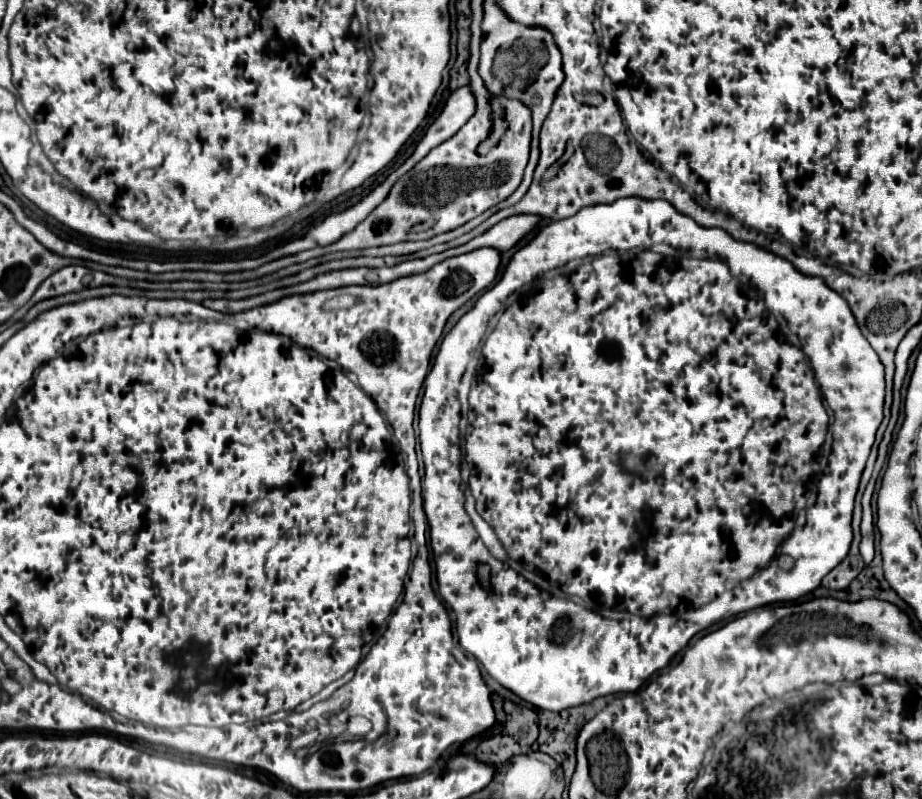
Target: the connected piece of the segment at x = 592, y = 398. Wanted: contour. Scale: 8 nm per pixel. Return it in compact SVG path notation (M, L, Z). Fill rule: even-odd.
M622 198L622 200L618 200L618 202L614 202L614 204L602 204L602 206L590 206L590 208L586 208L586 210L580 210L580 212L578 212L578 214L576 214L576 216L572 216L572 218L566 218L566 220L560 220L560 222L550 222L550 224L546 224L546 226L544 226L544 228L540 228L540 232L538 232L538 234L536 234L536 238L534 238L534 240L532 240L532 242L528 242L528 244L526 244L526 246L524 246L524 248L520 248L520 250L518 250L518 252L516 252L516 254L514 254L514 256L512 256L512 260L510 260L510 264L508 264L508 268L506 268L506 272L504 272L504 276L502 276L502 278L500 278L500 282L498 282L498 284L496 284L496 286L494 286L494 288L490 288L490 290L486 290L486 292L484 292L484 294L482 294L482 296L480 296L480 298L478 298L478 300L476 300L476 304L474 304L474 308L472 308L472 310L470 310L470 312L466 312L466 314L464 314L464 316L462 316L462 318L460 318L460 320L458 320L458 324L456 324L456 326L454 326L454 328L452 328L452 332L450 332L450 334L446 334L446 336L444 336L444 340L442 340L442 344L440 344L440 348L438 348L438 356L436 356L436 360L434 360L434 366L432 366L432 368L430 368L430 374L428 374L428 376L426 376L426 382L424 382L424 396L422 396L422 404L420 404L420 414L418 414L418 426L420 426L420 450L422 450L422 460L424 460L424 480L422 480L422 498L424 498L424 512L425 512L425 514L426 514L426 518L427 518L427 523L428 523L428 524L430 524L430 546L432 546L432 552L434 552L434 562L436 562L436 582L438 582L438 594L440 594L440 596L442 596L442 598L444 598L444 600L446 600L446 602L448 602L448 606L450 606L450 608L452 608L452 610L454 610L454 612L456 612L456 630L458 630L458 642L460 642L460 646L462 646L462 648L464 648L464 650L466 650L466 652L468 652L468 654L472 654L472 656L474 656L474 658L476 658L476 660L478 660L478 662L480 662L480 664L482 664L482 666L484 666L484 668L486 668L486 670L488 670L488 674L490 674L490 676L492 676L492 678L494 678L494 680L498 680L498 682L500 682L500 684L502 684L502 686L504 686L504 688L508 688L508 690L512 690L512 692L514 692L514 694L516 694L516 696L518 696L518 698L522 698L522 700L526 700L526 702L530 702L530 704L532 704L532 706L536 706L536 708L540 708L540 710L554 710L554 712L558 712L558 710L566 710L566 708L572 708L572 706L578 706L578 704L586 704L586 702L592 702L592 700L594 700L594 698L598 698L598 696L608 696L608 694L616 694L616 692L634 692L634 690L638 690L638 688L640 688L640 686L642 686L642 684L644 684L644 680L648 680L648 678L650 678L650 676L652 676L652 674L654 674L654 672L656 672L656 670L660 670L660 668L666 668L666 666L668 666L668 662L670 662L670 660L672 660L672 658L674 658L674 654L676 654L676 652L680 652L680 650L682 650L682 648L684 648L684 646L686 646L686 644L688 644L688 640L691 640L691 638L692 638L692 637L693 637L693 636L694 636L694 635L695 635L695 634L697 634L697 633L698 633L698 632L700 632L700 631L702 631L702 630L704 630L704 629L707 629L707 628L709 628L709 627L710 627L710 626L711 626L711 625L712 625L712 624L714 624L714 623L715 623L715 622L718 622L718 620L721 620L721 619L724 619L724 618L729 618L729 617L731 617L731 616L732 616L732 614L733 614L733 615L737 615L737 614L740 614L740 613L743 613L743 612L748 612L748 610L754 610L754 608L760 608L760 606L766 606L766 604L772 604L772 602L794 602L794 600L798 600L798 598L802 598L802 596L806 596L806 594L810 594L810 592L812 592L812 590L816 590L816 588L818 588L818 586L820 586L820 582L822 582L822 578L824 578L824 576L826 576L826 574L828 574L828 572L830 572L830 570L832 570L832 568L834 568L834 566L838 566L838 564L840 564L840 562L842 562L842 560L844 560L844 558L846 558L846 554L848 554L848 550L850 550L850 544L852 544L852 526L850 526L850 522L852 522L852 506L854 506L854 496L856 496L856 490L858 490L858 484L860 484L860 476L862 476L862 470L864 470L864 466L866 466L866 460L868 460L868 454L870 454L870 448L872 448L872 444L874 444L874 434L876 434L876 430L878 430L878 426L880 426L880 422L882 422L882 406L884 406L884 386L886 386L886 384L884 384L884 366L882 366L882 362L880 362L880 358L878 358L878 354L876 354L876 352L874 352L874 348L872 348L872 346L870 346L870 344L868 344L868 340L866 340L866 338L864 338L864 336L862 336L862 332L860 332L860 328L858 328L858 324L856 324L856 318L854 318L854 314L852 314L852 312L850 312L850 308L848 308L848 304L846 304L846 302L844 302L844 300L842 300L842 296L838 296L838 294L836 294L836 292L834 292L834 290L832 290L832 288L828 288L828 286L826 286L826 284L824 284L824 282L822 282L822 278L816 278L816 276L806 276L806 274L802 274L802 272L798 272L798 270L796 270L796 268L794 268L794 266L790 266L790 262L788 262L788 260L784 260L784 258L780 258L780 256L776 256L776 254L774 254L774 252L768 252L768 250L764 250L764 248L758 248L758 246L756 246L756 244L750 244L750 242L738 242L738 240L734 240L734 238L730 238L730 234L726 234L726 232L724 232L724 230L722 230L722 228L702 228L702 226L698 226L698 224L696 224L696 222L694 222L694 220L692 220L692 218L690 218L690 216L686 216L686 214L680 214L680 212L678 212L678 210L674 210L674 206L670 206L670 202L666 202L666 200L644 200L644 198ZM658 242L664 242L664 244L668 244L668 246L672 246L672 248L676 248L676 250L684 250L684 252L688 252L688 254L690 254L690 256L696 256L696 257L697 257L697 258L690 258L690 256L688 256L688 258L680 258L680 262L674 262L674 260L670 260L670 262L668 262L668 264L666 264L666 260L664 260L664 256L660 256L660 254L654 254L654 252L643 252L643 251L645 251L645 250L648 250L648 249L643 249L643 248L648 248L648 246L652 246L652 244L658 244ZM574 258L582 258L582 259L580 259L580 261L579 261L579 266L578 266L578 267L575 267L575 266L574 266L574 268L575 268L575 270L574 270L574 272L572 272L572 274L556 274L556 276L554 276L554 278L550 278L550 280L544 280L544 278L540 278L540 276L544 276L544 274L546 274L546 270L558 270L558 268L562 268L562 266L564 266L564 264L568 264L568 262L570 262L570 260L574 260ZM734 277L736 277L736 278L737 278L737 279L739 279L739 280L742 280L742 278L743 278L743 280L747 280L747 282L748 282L748 285L749 285L749 286L750 286L750 287L751 287L751 288L755 288L755 289L756 289L756 290L758 290L758 291L760 291L760 293L761 293L761 295L762 295L762 297L763 297L763 300L764 300L764 302L765 302L765 304L766 304L766 306L764 306L764 302L758 302L758 294L756 294L756 292L754 292L754 290L746 290L746 288L744 288L744 286L742 286L742 284L740 284L740 282L738 282L738 280L736 280L736 278L734 278ZM510 294L514 294L514 296L512 296L512 304L508 304L508 308L504 308L504 300L506 300L506 298L508 298L508 296L510 296ZM766 307L767 307L767 309L768 309L768 310L770 310L770 311L778 311L778 312L779 312L779 313L780 313L780 314L782 314L782 316L783 316L783 317L784 317L784 318L785 318L785 320L786 320L786 321L787 321L787 322L788 322L788 337L787 337L787 338L788 338L788 340L786 340L786 336L784 336L784 334L782 334L782 330L780 330L780 326L778 326L778 322L776 322L776 318L774 318L774 316L772 316L772 314L770 314L770 312L768 312L768 310L766 310ZM502 308L504 308L504 312L502 312L502 315L501 315L501 316L500 316L500 320L498 320L498 323L497 323L497 325L496 325L496 328L494 328L494 331L492 331L492 332L487 332L487 335L486 335L486 337L485 337L485 341L484 341L484 343L483 343L483 345L482 345L482 356L484 356L484 360L486 360L486 376L484 376L484 378L478 378L478 380L476 380L476 382L474 382L474 384L472 384L472 390L470 390L470 410L472 410L472 414L470 414L470 418L472 418L472 420L470 420L470 424L472 424L472 428L470 428L470 430L468 430L468 432L466 432L466 438L480 438L480 440L470 440L470 442L472 442L472 448L466 448L466 452L468 452L468 454L466 454L466 460L468 460L468 462L470 462L470 466L472 466L472 476L470 476L470 492L472 492L472 494L474 494L474 496L472 496L472 494L470 494L470 492L466 492L466 510L464 510L464 484L462 484L462 478L460 478L460 458L462 458L462 450L460 450L460 446L462 446L462 432L460 432L460 430L461 430L461 428L460 428L460 421L461 421L461 420L460 420L460 402L458 402L458 390L460 390L460 380L462 380L462 374L464 374L464 370L466 370L466 366L468 366L468 362L470 362L470 360L472 360L472 356L474 356L474 352L476 352L476 351L477 351L477 349L478 349L478 348L479 348L479 347L478 347L478 346L480 346L480 341L481 341L481 340L482 340L482 336L484 336L484 334L486 334L486 328L488 328L488 322L490 322L490 316L494 316L494 314L496 314L496 312L498 312L498 310L502 310ZM522 344L530 344L530 350L522 350ZM820 392L822 392L822 398L824 398L824 400L826 400L826 404L828 404L828 406L830 406L830 408L832 408L832 412L834 412L834 426L832 426L832 436L834 436L834 442L832 442L832 452L830 452L830 455L829 455L829 457L828 457L828 464L827 464L827 467L826 467L826 468L825 468L825 470L824 470L824 472L823 472L823 473L822 473L822 474L821 474L821 475L820 475L820 476L819 476L819 478L818 478L818 480L817 480L817 483L816 483L816 485L817 485L817 498L816 498L816 504L814 504L814 506L812 506L812 508L808 508L808 522L806 522L806 524L804 524L804 526L798 526L798 527L796 527L796 528L794 528L794 522L792 522L792 514L794 514L794 512L796 512L796 510L800 510L800 508L804 508L804 506L806 506L806 498L802 498L802 496L806 496L806 488L808 488L808 480L814 480L814 478L816 478L816 476L818 476L818 470L820 470L820 468L818 468L818 450L820 450L820 446L822 446L822 444L824 444L824 438L826 438L826 432L828 432L828 414L826 414L826 410L824 410L824 406L822 406L822 398L820 398ZM780 548L784 548L784 554L790 554L790 556L792 556L792 558L794 558L794 560L796 560L796 566L794 566L794 568L792 568L792 570L788 570L788 572L784 572L784 570L780 570L780 567L779 567L779 566L778 566L778 562L777 562L777 561L778 561L778 560L777 560L777 557L776 557L776 556L778 556L778 554L776 554L776 552L778 552L778 551L779 551L779 550L780 550ZM508 556L510 556L510 558L512 558L512 560L518 560L518 562L516 562L516 561L515 561L515 570L516 570L516 571L518 571L518 572L520 572L520 571L521 571L521 570L522 570L522 573L520 573L520 574L521 574L521 575L523 575L523 576L520 576L520 574L516 574L516 572L514 572L514 570L512 570L512 568L510 568L510 566L508 566L508 564L506 564L506 560L508 560ZM480 562L490 562L490 566L492 566L492 590L486 590L486 588L482 588L482 584L480 584L480 580L478 580L478 576L476 576L476 566L478 566L478 564L480 564ZM519 562L522 562L522 564L524 564L524 566L526 566L526 568L530 568L530 570L536 570L536 568L538 568L538 570L540 570L540 572L544 572L544 574L546 574L546 576L548 576L548 580L547 580L547 579L546 579L546 578L545 578L545 577L544 577L544 576L542 576L542 575L541 575L541 574L540 574L540 573L539 573L539 572L538 572L538 571L535 571L535 572L534 572L534 571L526 571L526 570L525 570L525 569L524 569L524 568L523 568L523 567L522 567L522 565L521 565L521 564L520 564L520 563L519 563ZM549 582L556 582L556 584L558 584L558 586L560 586L560 590L562 590L562 592L566 592L566 594L574 594L574 596L580 596L580 598L582 598L582 600L584 600L584 602L586 602L586 604L590 604L590 606L612 606L612 608L616 608L616 606L620 606L620 608L624 608L624 610L628 610L628 612L630 612L630 614L634 614L634 616L650 616L650 614L652 614L652 616L650 616L650 618L622 618L622 620L610 620L610 618L604 618L604 616L600 616L600 614L598 614L598 612L594 612L594 610L592 610L592 608L586 608L586 606L584 606L584 604L582 604L582 606L578 606L578 604L576 604L576 602L572 602L572 600L568 600L568 598L558 598L558 596L554 596L554 594L552 594L552 592L546 592L546 590L547 590L547 589L548 589L548 588L549 588Z

